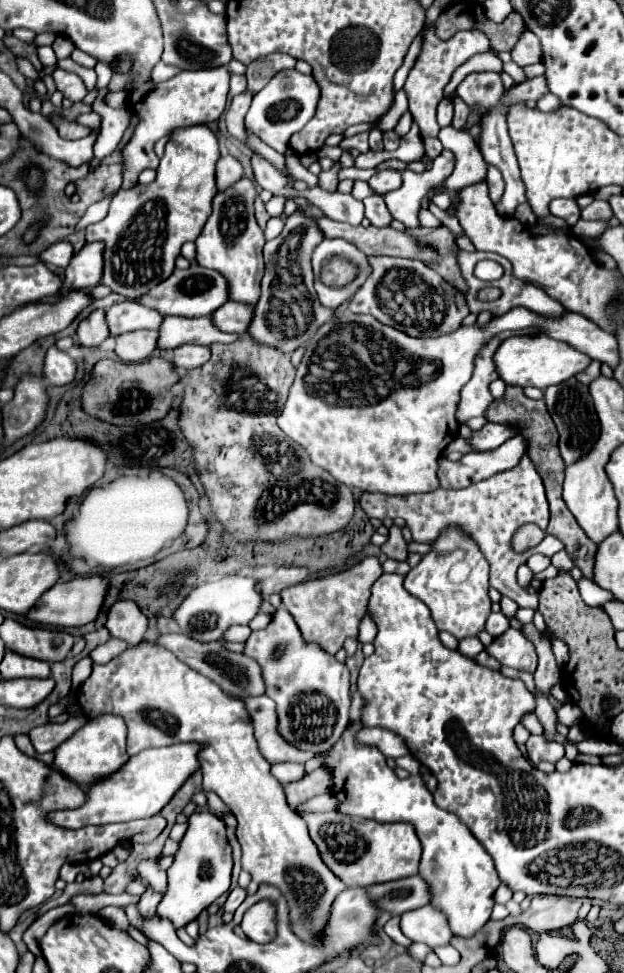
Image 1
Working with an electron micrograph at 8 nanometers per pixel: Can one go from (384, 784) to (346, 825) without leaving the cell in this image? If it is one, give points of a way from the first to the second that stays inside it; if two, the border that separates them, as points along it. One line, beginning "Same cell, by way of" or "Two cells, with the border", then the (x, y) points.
Two cells, with the border (337, 812), (342, 813), (342, 815), (356, 816), (382, 823), (410, 822), (415, 827), (415, 832), (422, 844), (420, 863)

